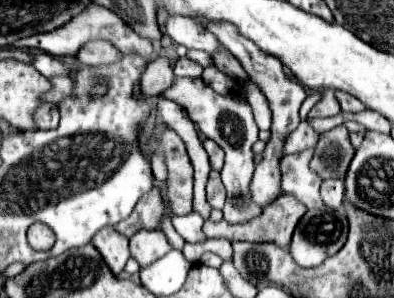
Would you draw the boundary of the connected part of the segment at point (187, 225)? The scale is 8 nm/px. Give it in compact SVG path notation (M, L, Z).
M195 212L187 214L187 216L171 216L171 222L175 226L175 230L187 240L187 242L199 242L205 240L203 234L203 218Z

